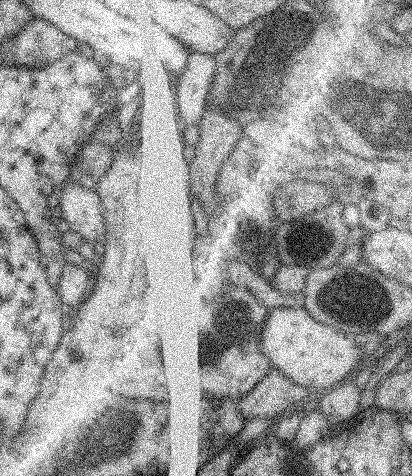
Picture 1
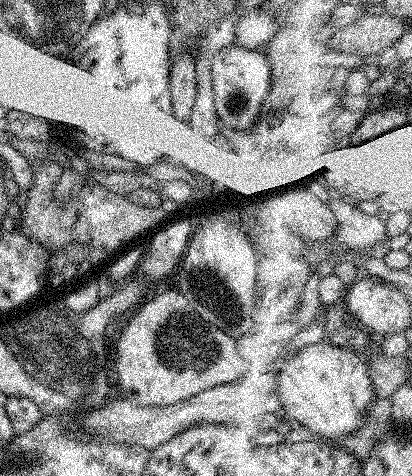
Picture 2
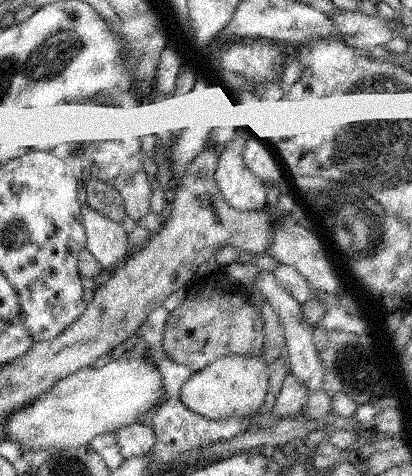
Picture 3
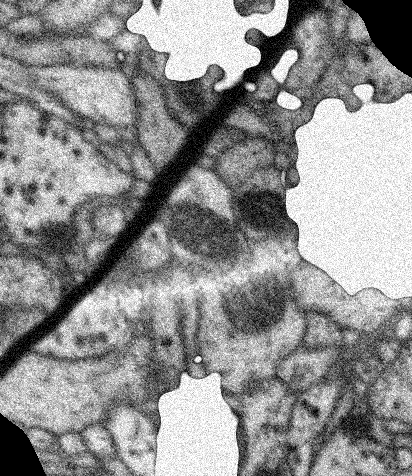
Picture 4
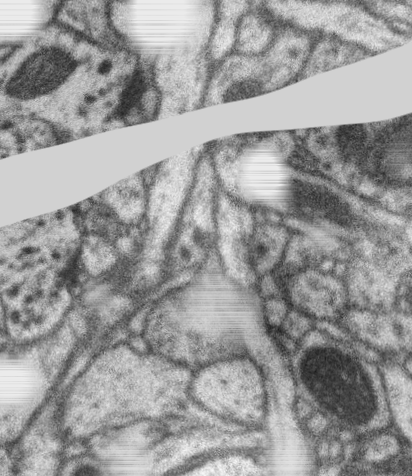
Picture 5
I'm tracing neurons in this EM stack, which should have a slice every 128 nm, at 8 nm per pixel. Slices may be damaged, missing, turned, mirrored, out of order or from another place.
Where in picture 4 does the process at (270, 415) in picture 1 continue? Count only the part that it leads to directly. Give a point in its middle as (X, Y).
(321, 332)

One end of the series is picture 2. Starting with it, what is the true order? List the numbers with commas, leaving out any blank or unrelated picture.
2, 4, 1, 5, 3

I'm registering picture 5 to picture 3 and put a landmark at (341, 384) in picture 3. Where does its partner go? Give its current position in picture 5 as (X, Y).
(326, 404)

